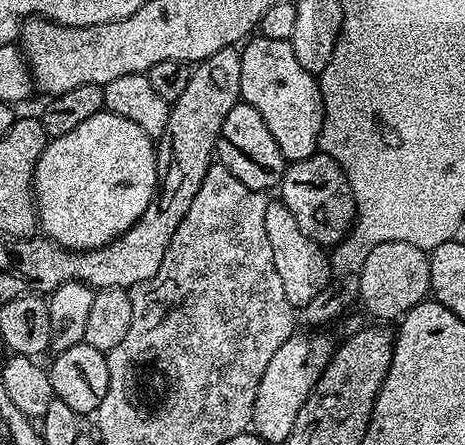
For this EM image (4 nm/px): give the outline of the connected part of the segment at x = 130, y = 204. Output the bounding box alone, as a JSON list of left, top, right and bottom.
[33,110,157,250]

